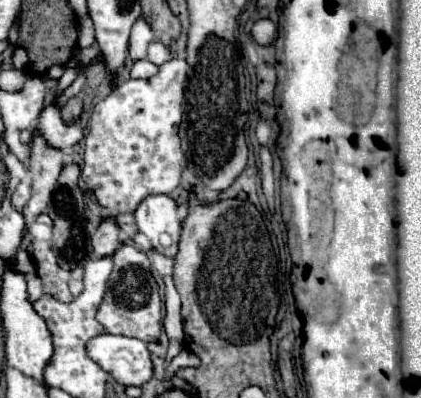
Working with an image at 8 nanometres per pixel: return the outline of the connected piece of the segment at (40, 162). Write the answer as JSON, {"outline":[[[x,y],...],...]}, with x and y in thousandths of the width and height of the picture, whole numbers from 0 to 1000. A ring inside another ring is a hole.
{"outline":[[[97,337],[83,342],[74,367],[74,397],[69,397],[69,432],[78,447],[78,492],[55,528],[64,568],[74,568],[83,543],[102,538],[107,523],[114,523],[124,508],[135,447],[150,427],[150,392],[154,387],[116,367]]]}

